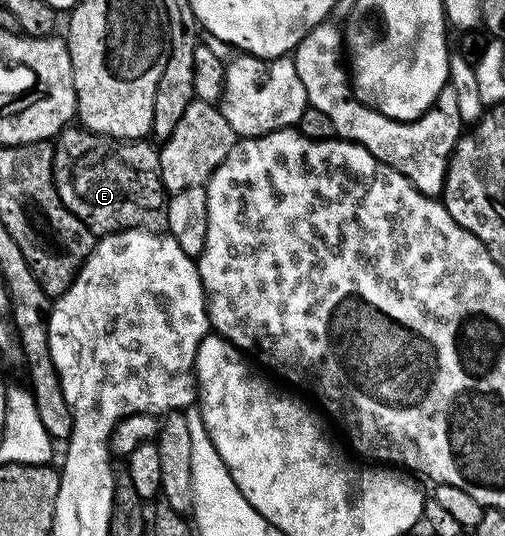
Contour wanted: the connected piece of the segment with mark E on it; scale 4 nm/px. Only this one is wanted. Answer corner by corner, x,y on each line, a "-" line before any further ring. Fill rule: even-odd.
69,126
62,131
61,135
56,137
55,143
53,144
53,181
55,182
55,190
59,194
59,198
63,202
63,206
67,206
71,210
71,214
75,214
77,217
82,220
83,218
107,218
109,222
125,222
125,229
131,228
131,222
135,220
135,216
141,220
141,222
145,222
145,227
148,224
157,224
161,227
162,230
168,229
169,223
167,222
167,193
165,187
163,186
163,178
161,177
161,172
143,172
141,174
141,170
133,170
131,166
125,166
125,160
123,160
123,156
119,154
119,146
113,146
113,140
111,141
111,146
107,146
107,148
101,148
101,150
97,150
97,152
93,152
91,154
91,150
87,152
87,154
83,154
83,156
71,156
69,154
69,148
73,148
75,152
79,150
79,146
75,146
75,126
-
147,184
149,186
155,186
155,190
157,192
149,192
149,190
145,190
147,188

